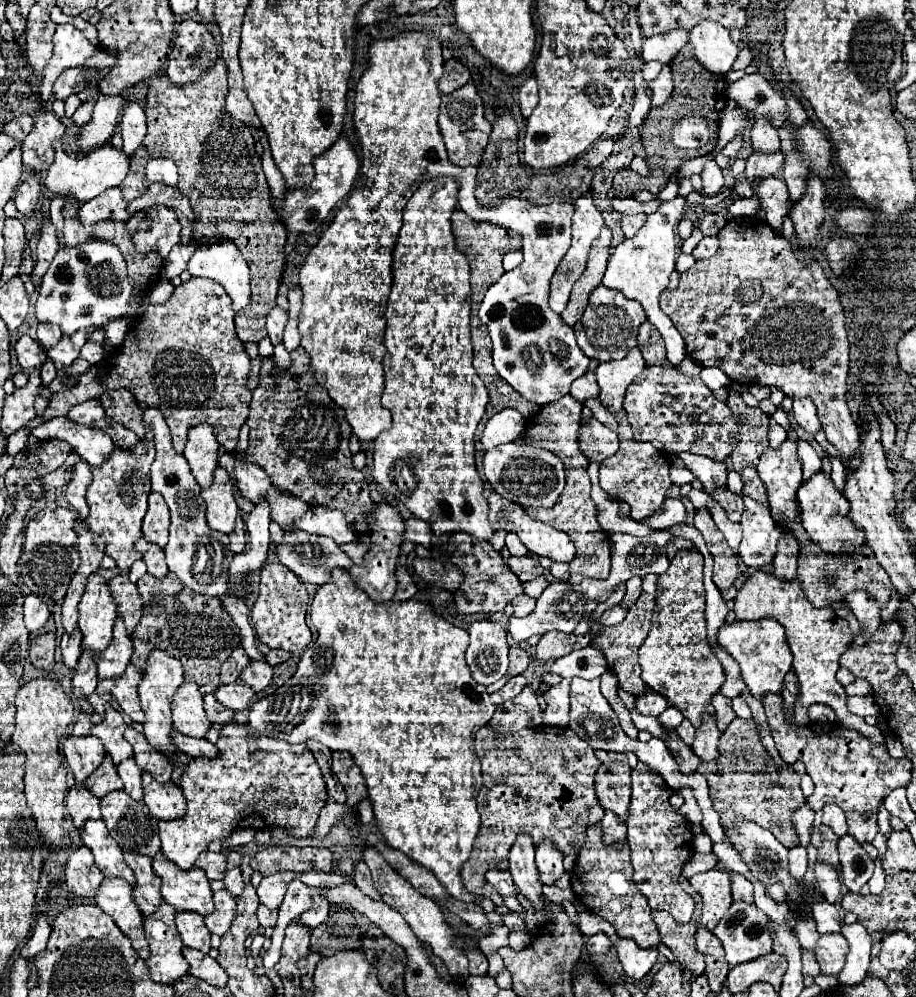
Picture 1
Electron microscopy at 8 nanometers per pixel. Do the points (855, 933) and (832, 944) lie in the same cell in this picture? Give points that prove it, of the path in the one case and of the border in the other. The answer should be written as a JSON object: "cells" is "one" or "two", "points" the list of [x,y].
{"cells":"two","points":[[837,976],[840,970],[843,969],[845,957],[848,953],[847,940],[840,932]]}

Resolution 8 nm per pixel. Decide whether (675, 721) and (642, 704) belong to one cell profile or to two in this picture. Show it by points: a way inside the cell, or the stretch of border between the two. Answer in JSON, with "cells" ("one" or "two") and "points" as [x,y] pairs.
{"cells":"two","points":[[657,717],[659,717],[659,715],[661,715],[661,713],[663,713],[663,711],[665,711],[665,709],[668,709],[671,705]]}

